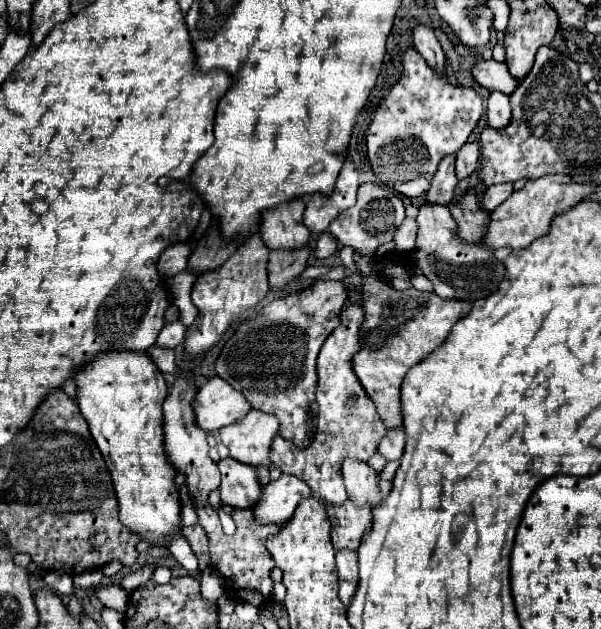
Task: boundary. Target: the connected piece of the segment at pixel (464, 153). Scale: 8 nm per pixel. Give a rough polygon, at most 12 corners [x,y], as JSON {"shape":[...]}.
{"shape":[[464,144],[456,154],[458,180],[478,168],[480,144]]}

